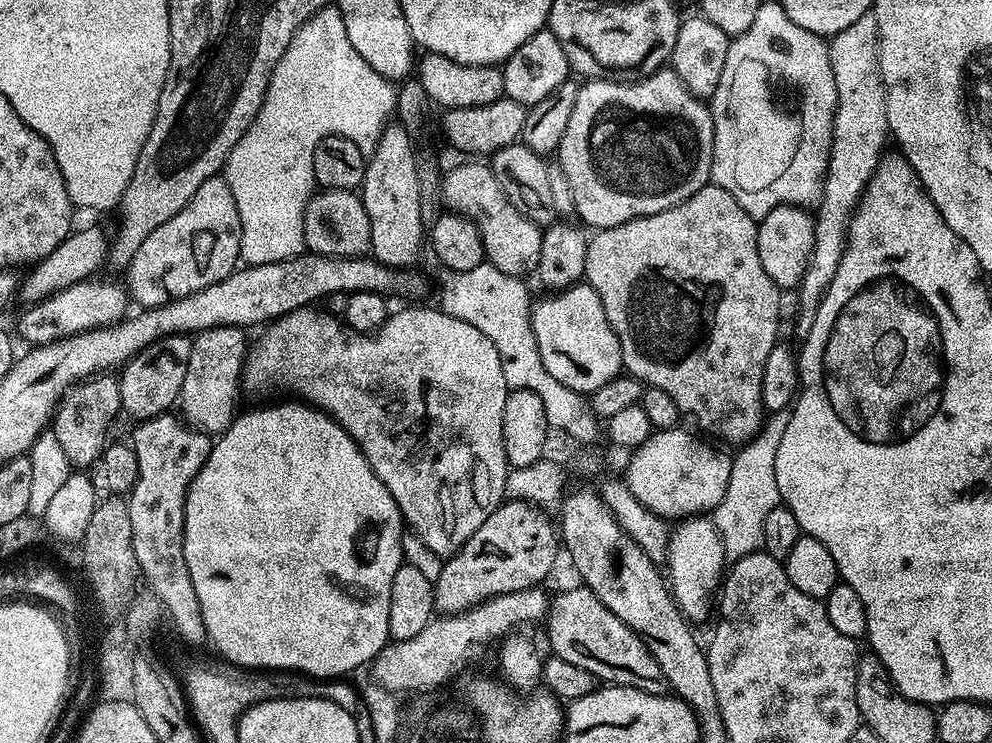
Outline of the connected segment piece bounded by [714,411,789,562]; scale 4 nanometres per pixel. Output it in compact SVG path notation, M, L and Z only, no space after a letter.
M773 411L758 435L733 455L730 482L725 497L714 509L714 523L724 544L724 554L729 561L735 562L746 554L761 551L764 539L762 526L766 522L766 514L781 503L774 462L778 458L778 442L782 442L782 434L788 425L787 411Z

